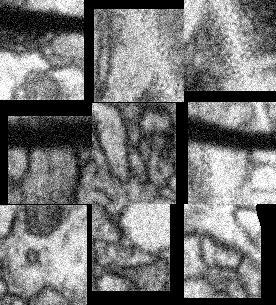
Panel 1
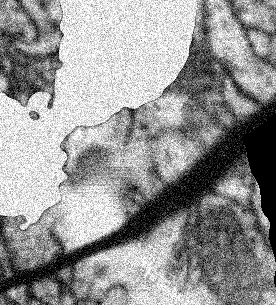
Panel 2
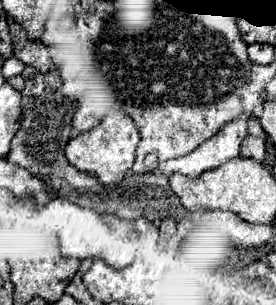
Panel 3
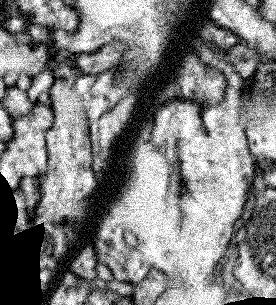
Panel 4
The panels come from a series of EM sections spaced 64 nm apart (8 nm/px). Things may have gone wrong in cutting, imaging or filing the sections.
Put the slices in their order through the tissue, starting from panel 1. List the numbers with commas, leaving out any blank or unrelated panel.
1, 4, 2, 3

